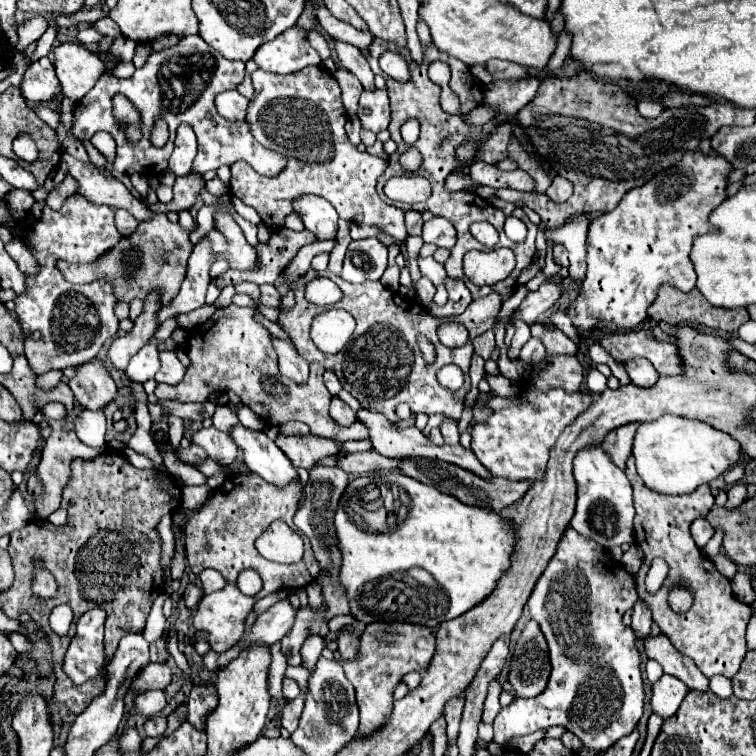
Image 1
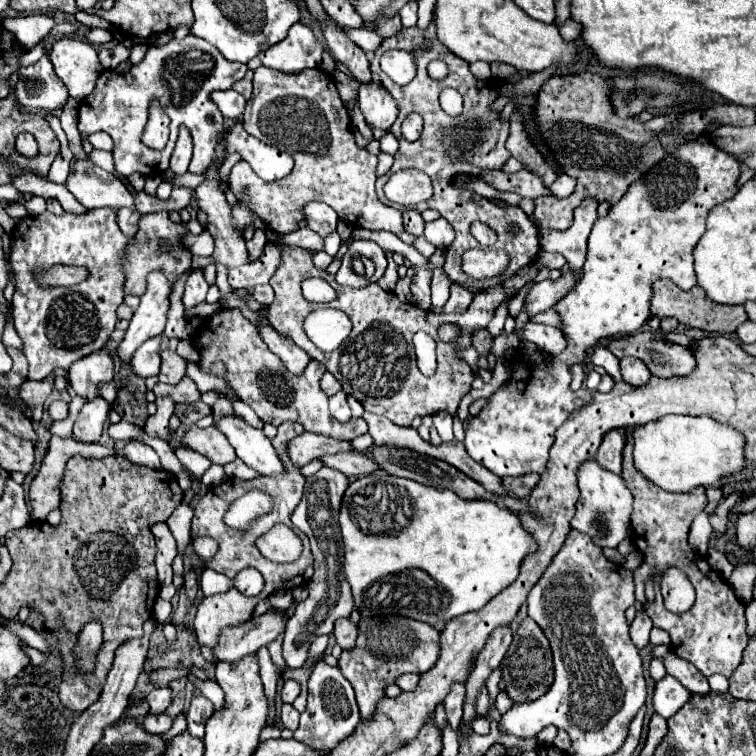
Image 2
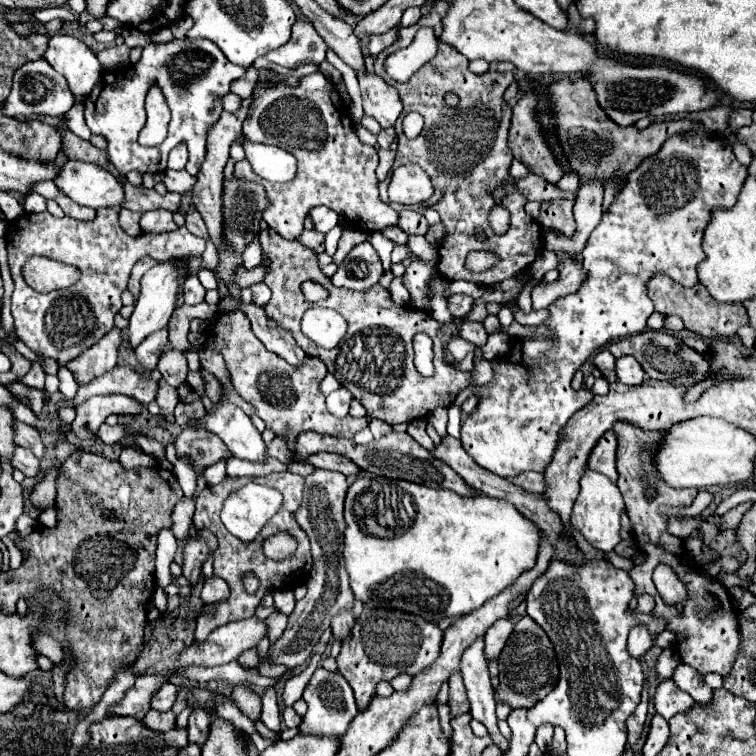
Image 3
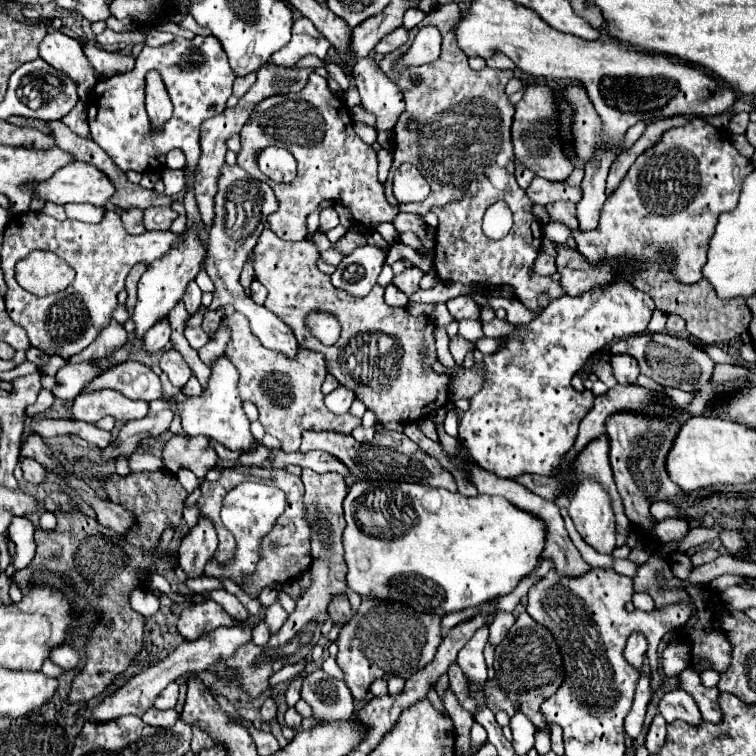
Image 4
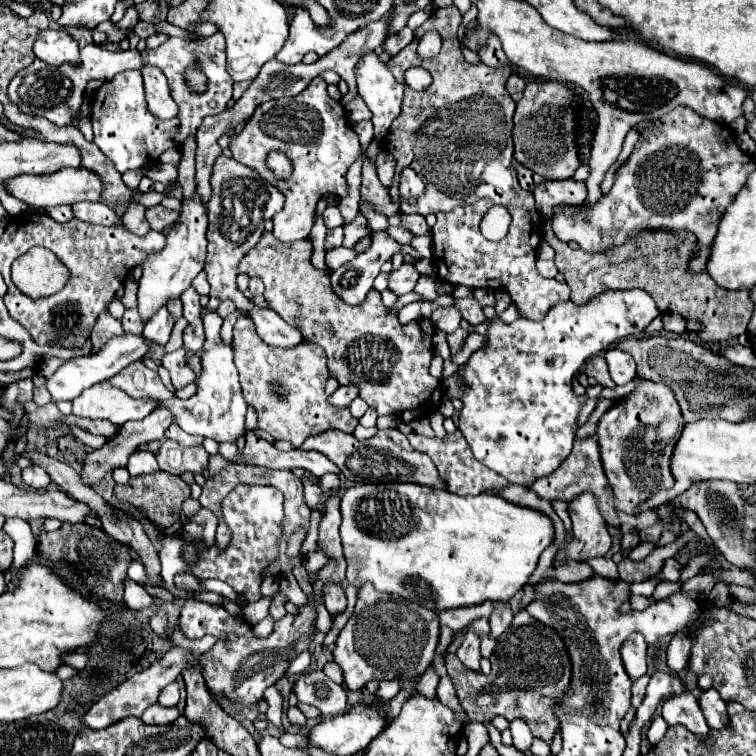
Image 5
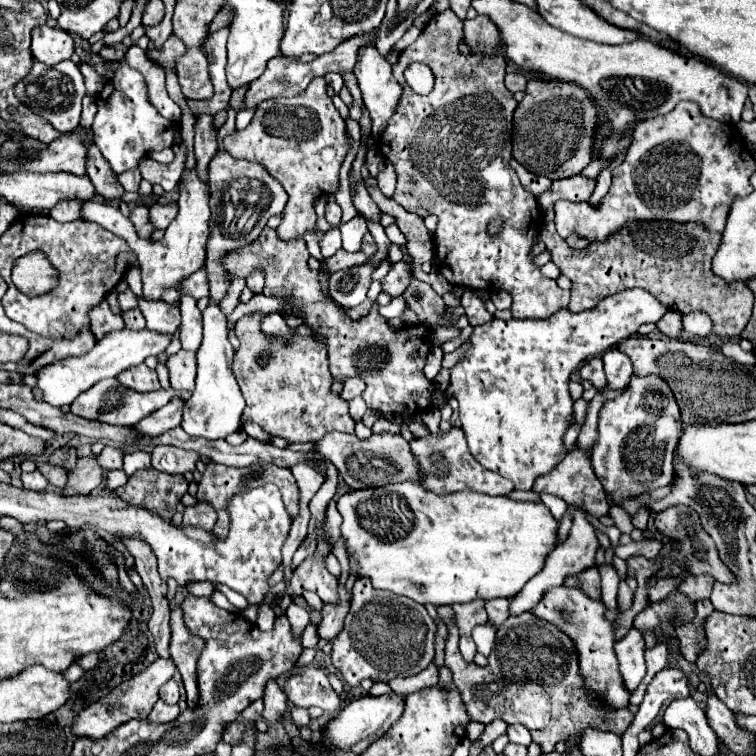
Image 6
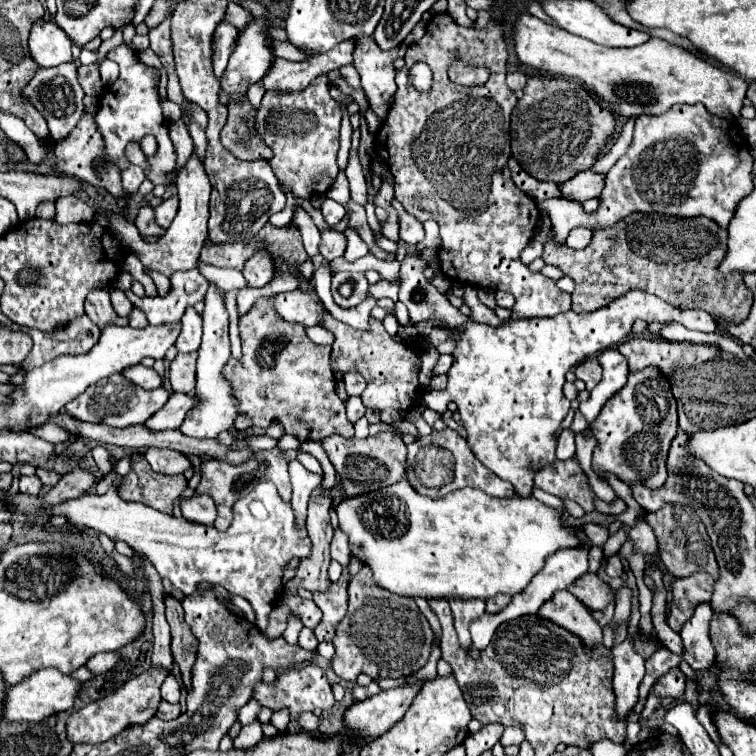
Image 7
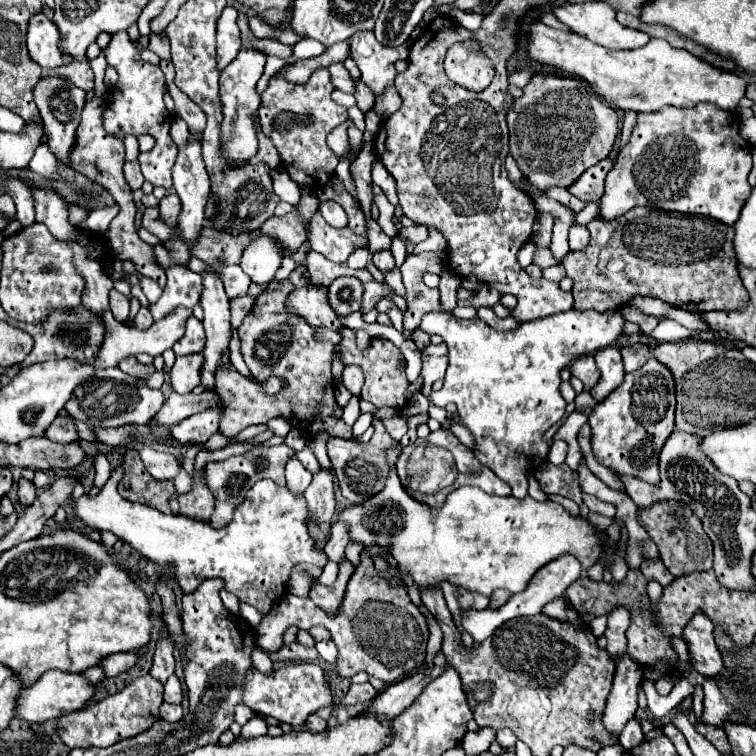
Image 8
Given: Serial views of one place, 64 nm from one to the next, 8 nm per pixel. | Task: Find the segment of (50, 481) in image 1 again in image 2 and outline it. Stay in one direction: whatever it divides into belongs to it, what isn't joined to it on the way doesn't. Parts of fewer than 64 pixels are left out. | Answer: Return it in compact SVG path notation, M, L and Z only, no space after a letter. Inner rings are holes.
M52 436L50 448L46 452L46 458L42 462L42 468L38 476L34 478L30 486L30 504L32 504L32 518L42 522L50 510L58 508L60 504L60 478L64 474L66 462L70 456L80 454L80 456L92 456L92 458L104 458L110 454L106 446L100 444L82 444L76 442L74 438L58 438Z

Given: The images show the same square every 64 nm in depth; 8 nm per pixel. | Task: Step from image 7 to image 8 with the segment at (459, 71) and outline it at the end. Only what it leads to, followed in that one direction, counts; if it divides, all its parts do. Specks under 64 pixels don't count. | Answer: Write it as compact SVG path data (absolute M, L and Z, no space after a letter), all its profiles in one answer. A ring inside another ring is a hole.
M466 40L454 44L446 52L444 68L450 80L460 84L470 92L482 92L494 76L492 62L484 56L476 40Z

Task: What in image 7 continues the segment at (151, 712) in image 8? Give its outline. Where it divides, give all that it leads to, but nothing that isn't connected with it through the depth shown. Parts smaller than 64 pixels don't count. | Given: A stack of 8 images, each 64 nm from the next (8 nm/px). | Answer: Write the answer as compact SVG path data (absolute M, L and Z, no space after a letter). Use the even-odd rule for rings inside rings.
M150 668L148 672L128 680L114 694L110 694L98 702L90 702L88 706L72 712L66 720L68 740L72 740L72 744L102 744L102 742L118 736L120 732L124 732L124 728L146 724L156 714L156 708L162 700L160 686L166 676L168 676L166 670Z

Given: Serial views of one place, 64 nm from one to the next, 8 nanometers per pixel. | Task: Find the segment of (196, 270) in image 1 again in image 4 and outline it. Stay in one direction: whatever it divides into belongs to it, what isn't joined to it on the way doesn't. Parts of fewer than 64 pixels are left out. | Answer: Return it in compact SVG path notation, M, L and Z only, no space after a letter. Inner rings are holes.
M190 282L186 292L184 292L184 306L186 306L186 312L192 316L200 310L200 298L202 298L202 290L198 288L196 282Z

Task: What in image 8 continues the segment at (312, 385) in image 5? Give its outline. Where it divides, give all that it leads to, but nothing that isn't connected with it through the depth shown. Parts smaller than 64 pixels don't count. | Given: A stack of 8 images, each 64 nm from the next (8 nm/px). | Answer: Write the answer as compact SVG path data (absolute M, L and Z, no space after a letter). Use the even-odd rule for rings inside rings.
M286 278L280 282L276 290L262 294L254 302L242 326L238 328L240 352L252 376L258 382L246 380L232 366L216 374L216 394L220 394L224 402L224 416L222 416L218 432L228 438L238 436L244 428L252 424L266 424L270 418L276 418L276 416L286 418L292 428L298 428L304 434L328 432L330 436L338 436L346 440L352 438L352 428L346 426L342 418L340 420L332 418L332 412L338 408L334 398L334 378L330 372L334 344L316 340L314 336L316 330L302 316L294 314L288 308L286 298L292 290L294 286ZM272 374L284 376L288 380L288 386L280 390L276 396L266 396L260 390L260 384Z

